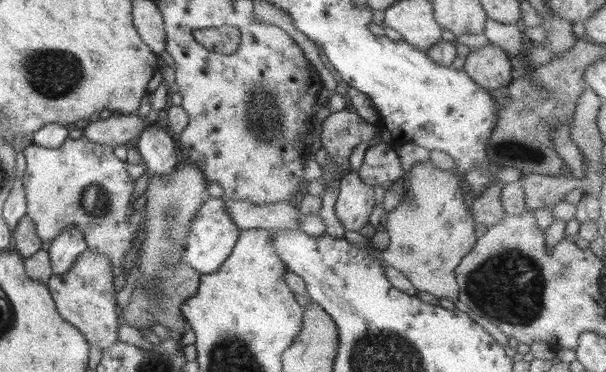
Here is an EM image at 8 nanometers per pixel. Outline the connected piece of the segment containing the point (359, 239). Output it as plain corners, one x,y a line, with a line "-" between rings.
359,172
345,173
338,186
335,201
335,214
338,216
348,243
366,250
372,244
371,239
360,234
360,229
369,223
369,217
375,204
372,185
366,185

